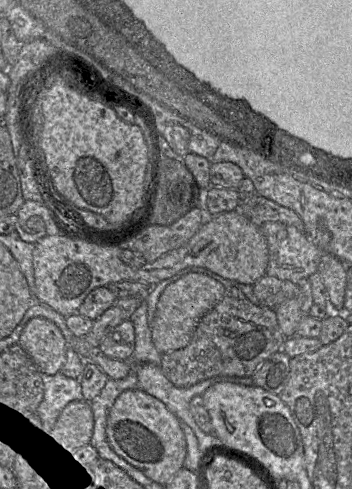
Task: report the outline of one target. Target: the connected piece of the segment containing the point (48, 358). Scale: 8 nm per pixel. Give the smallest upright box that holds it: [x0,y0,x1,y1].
[18,317,70,376]

